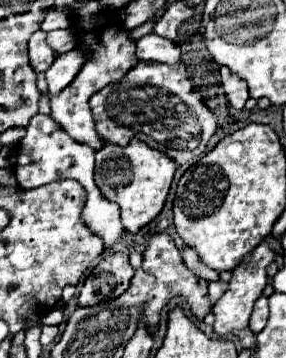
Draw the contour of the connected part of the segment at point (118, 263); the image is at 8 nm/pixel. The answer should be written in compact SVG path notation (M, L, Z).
M115 253L99 261L99 265L83 283L79 293L79 307L93 307L117 299L127 291L133 273L135 271L129 265L127 253Z

